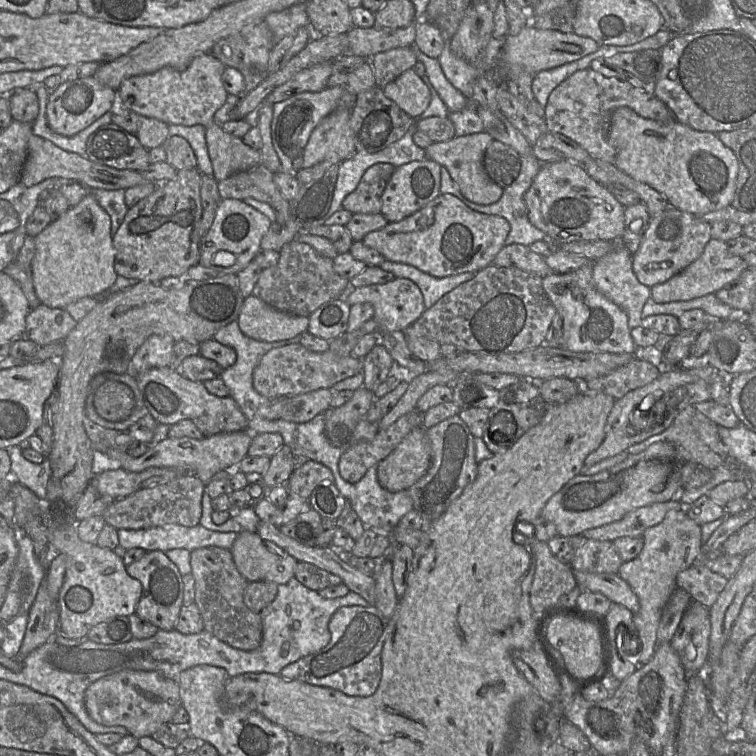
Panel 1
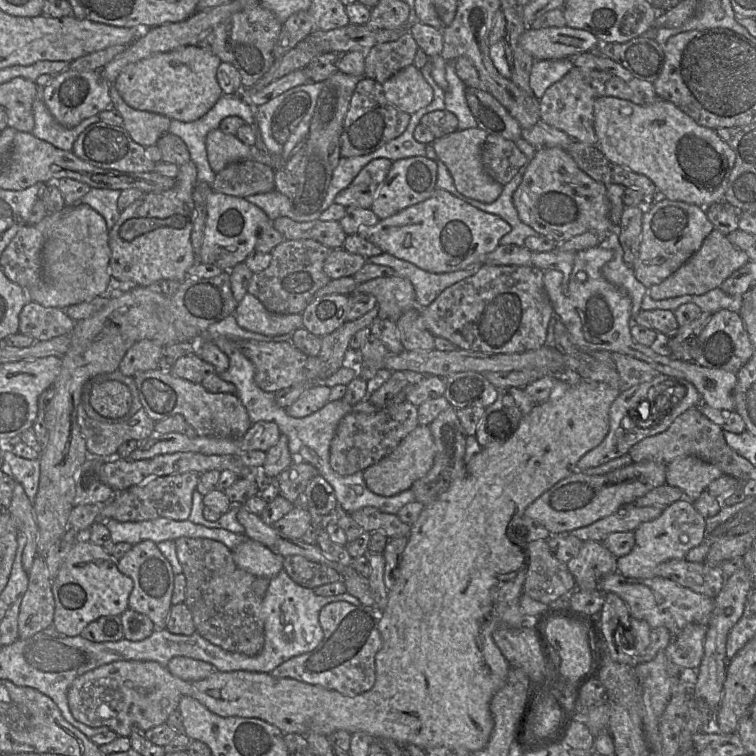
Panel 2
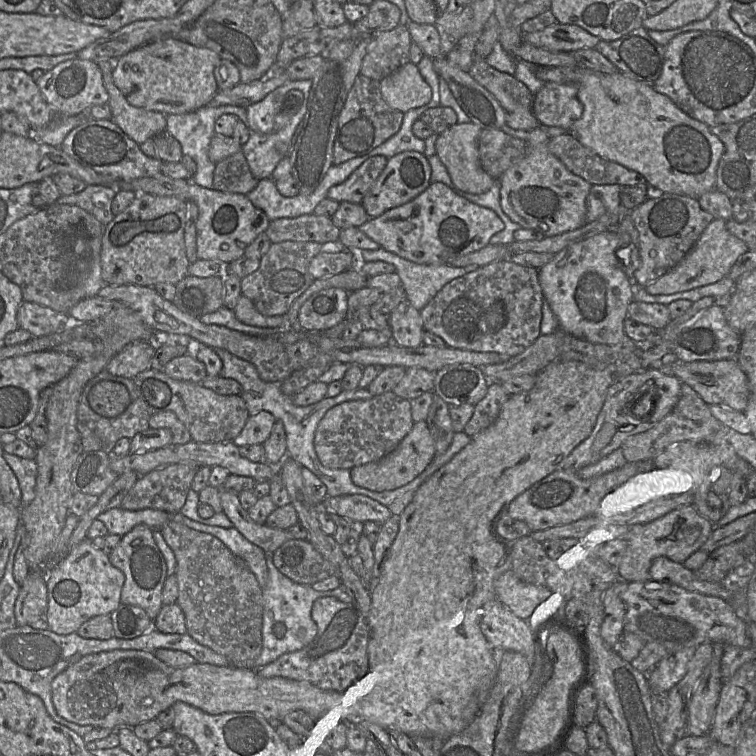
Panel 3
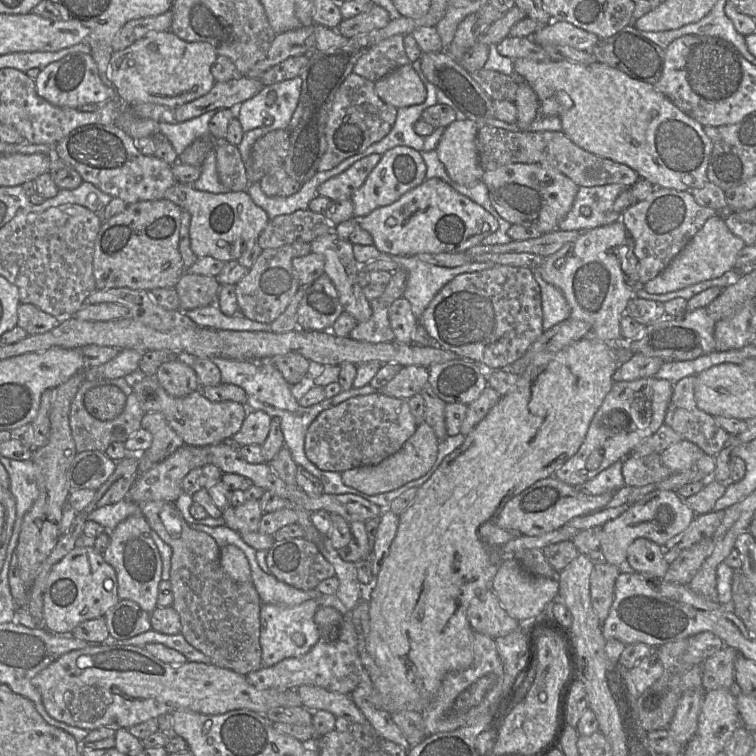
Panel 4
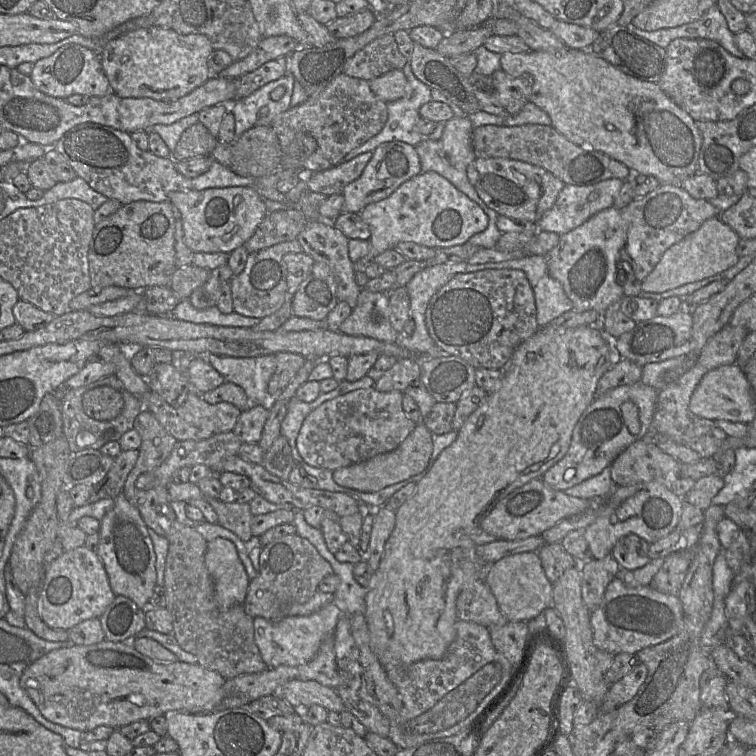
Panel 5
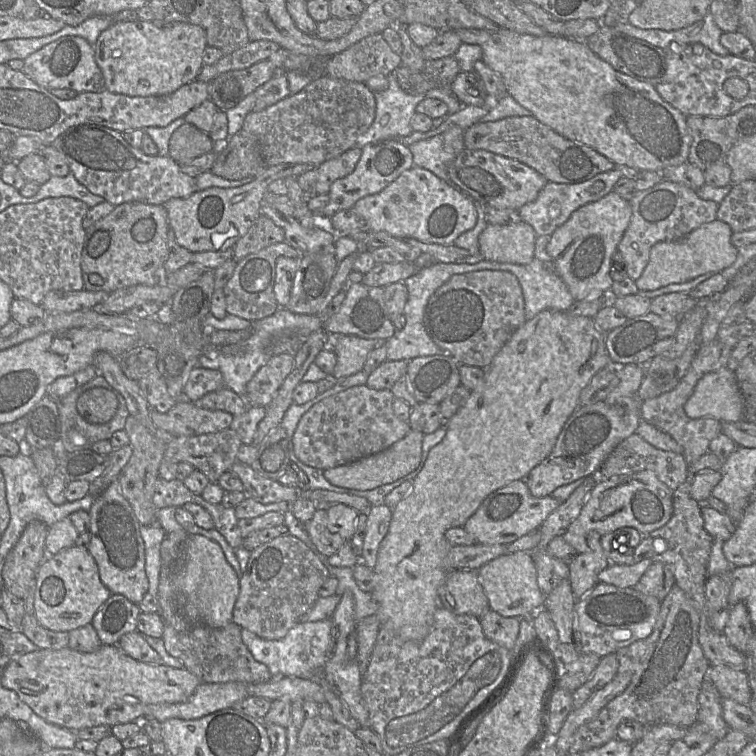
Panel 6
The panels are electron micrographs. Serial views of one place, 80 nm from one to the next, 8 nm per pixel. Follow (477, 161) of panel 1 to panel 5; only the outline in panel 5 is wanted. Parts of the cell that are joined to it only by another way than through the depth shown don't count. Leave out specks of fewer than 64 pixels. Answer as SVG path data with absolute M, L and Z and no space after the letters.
M468 117L446 121L440 138L444 155L457 169L465 169L476 158L472 145L474 126Z

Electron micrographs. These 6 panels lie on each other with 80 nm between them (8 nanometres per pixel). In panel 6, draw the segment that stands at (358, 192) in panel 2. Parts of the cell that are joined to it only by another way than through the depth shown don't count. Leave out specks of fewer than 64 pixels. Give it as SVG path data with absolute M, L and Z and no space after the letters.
M352 147L341 155L328 160L313 170L304 172L296 179L304 191L328 194L331 184L351 174L361 156L361 149Z

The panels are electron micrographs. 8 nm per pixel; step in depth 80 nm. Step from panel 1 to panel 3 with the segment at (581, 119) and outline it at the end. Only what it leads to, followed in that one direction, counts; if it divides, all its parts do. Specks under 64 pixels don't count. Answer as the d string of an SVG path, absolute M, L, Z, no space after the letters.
M545 83L534 95L533 114L540 125L555 126L572 130L572 125L583 113L583 105L577 96L577 86L573 84Z

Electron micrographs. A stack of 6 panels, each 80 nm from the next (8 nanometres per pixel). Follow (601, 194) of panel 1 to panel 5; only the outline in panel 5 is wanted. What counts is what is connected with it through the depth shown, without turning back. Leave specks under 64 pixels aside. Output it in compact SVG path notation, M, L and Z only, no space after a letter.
M476 157L465 171L469 182L489 208L499 215L533 223L554 205L565 185L542 167L508 158Z

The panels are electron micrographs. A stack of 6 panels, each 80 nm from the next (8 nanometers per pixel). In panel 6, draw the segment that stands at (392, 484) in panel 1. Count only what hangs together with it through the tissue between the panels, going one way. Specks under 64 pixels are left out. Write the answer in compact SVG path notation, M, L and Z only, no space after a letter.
M411 429L404 438L389 448L351 463L326 469L323 471L324 476L336 486L357 490L372 490L381 485L392 483L418 468L422 458L423 438L422 432Z

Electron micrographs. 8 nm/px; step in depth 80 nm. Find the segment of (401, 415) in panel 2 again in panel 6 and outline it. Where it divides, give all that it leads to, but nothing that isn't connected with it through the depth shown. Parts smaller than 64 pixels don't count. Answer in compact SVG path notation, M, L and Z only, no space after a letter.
M367 385L353 386L314 404L300 419L293 435L298 458L322 471L379 453L411 430L393 410L394 394Z

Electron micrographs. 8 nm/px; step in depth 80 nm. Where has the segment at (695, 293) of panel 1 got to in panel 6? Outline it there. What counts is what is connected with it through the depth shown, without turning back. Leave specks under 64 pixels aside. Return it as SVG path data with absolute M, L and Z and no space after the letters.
M715 219L678 240L654 244L647 266L635 281L637 288L652 291L669 284L683 283L706 273L721 272L735 262L738 254L738 248L731 241L732 233L732 228L727 223Z

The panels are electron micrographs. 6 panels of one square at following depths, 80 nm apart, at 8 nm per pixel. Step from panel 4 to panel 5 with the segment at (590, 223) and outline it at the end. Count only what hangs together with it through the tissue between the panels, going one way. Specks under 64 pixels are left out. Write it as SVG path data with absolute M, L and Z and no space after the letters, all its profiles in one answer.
M610 178L592 185L565 184L554 205L536 222L538 230L564 234L580 226L599 211L614 206L615 197L623 182L617 178Z

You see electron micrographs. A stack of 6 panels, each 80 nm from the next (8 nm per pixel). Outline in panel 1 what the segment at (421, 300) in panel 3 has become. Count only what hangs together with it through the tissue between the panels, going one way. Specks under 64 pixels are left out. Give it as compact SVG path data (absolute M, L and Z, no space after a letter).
M384 260L380 266L395 278L406 278L414 282L423 295L426 309L433 306L443 295L460 284L472 279L476 272L464 272L446 277L435 277L414 266Z

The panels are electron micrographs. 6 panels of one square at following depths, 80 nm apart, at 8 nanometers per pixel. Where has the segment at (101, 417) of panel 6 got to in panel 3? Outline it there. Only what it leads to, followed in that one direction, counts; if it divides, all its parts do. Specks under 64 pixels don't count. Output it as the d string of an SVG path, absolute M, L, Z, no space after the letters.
M106 380L91 388L88 394L88 402L91 409L98 415L115 418L121 415L128 408L131 400L135 400L136 397L138 397L137 389L136 395L130 397L124 384Z

